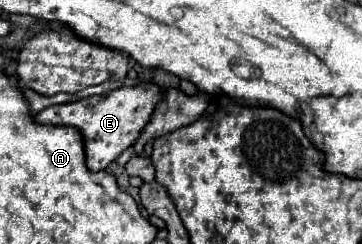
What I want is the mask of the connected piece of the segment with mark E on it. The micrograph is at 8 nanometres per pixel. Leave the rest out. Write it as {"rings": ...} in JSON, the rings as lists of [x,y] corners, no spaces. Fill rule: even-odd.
{"rings":[[[139,83],[139,85],[115,89],[107,95],[93,95],[81,101],[47,107],[41,113],[37,113],[33,121],[39,125],[75,127],[83,137],[87,169],[103,171],[109,163],[113,163],[119,157],[121,151],[125,151],[137,141],[139,133],[149,123],[149,117],[159,99],[161,99],[161,87],[157,87],[155,83]]]}

